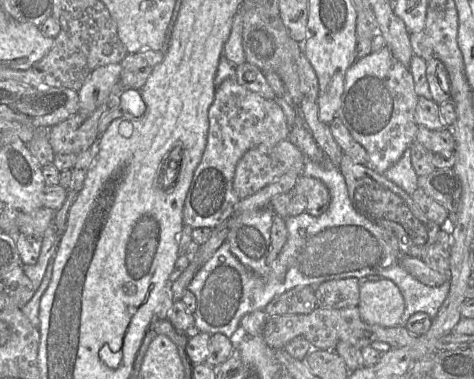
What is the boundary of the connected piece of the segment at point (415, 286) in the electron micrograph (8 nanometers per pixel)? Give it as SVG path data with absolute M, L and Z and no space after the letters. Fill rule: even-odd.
M305 157L302 175L320 179L327 186L330 193L328 209L319 216L303 212L285 219L287 241L265 277L246 268L231 253L229 243L223 242L187 287L196 297L194 327L199 332L210 335L221 333L231 338L239 329L244 315L264 310L274 297L294 287L316 287L325 281L350 277L364 279L371 275L389 279L399 288L405 303L400 327L405 327L408 319L417 312L426 313L433 320L448 296L450 282L430 287L419 282L402 267L401 258L408 255L401 253L398 241L390 230L370 222L355 210L338 167L326 160L316 163Z

